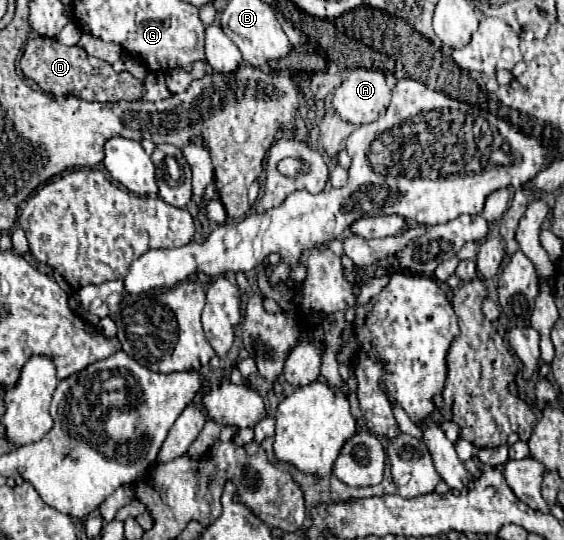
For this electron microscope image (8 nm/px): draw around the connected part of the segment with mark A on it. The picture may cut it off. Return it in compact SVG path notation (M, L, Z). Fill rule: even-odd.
M354 70L334 92L332 106L342 120L360 126L374 122L390 102L392 90L378 70Z

